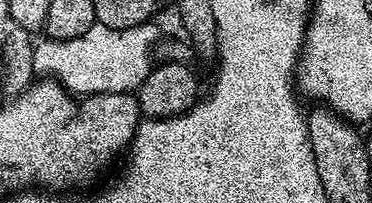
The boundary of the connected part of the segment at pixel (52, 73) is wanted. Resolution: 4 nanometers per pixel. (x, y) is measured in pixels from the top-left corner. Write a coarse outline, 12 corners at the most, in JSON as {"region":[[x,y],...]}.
{"region":[[156,23],[38,39],[33,71],[80,98],[136,93]]}

